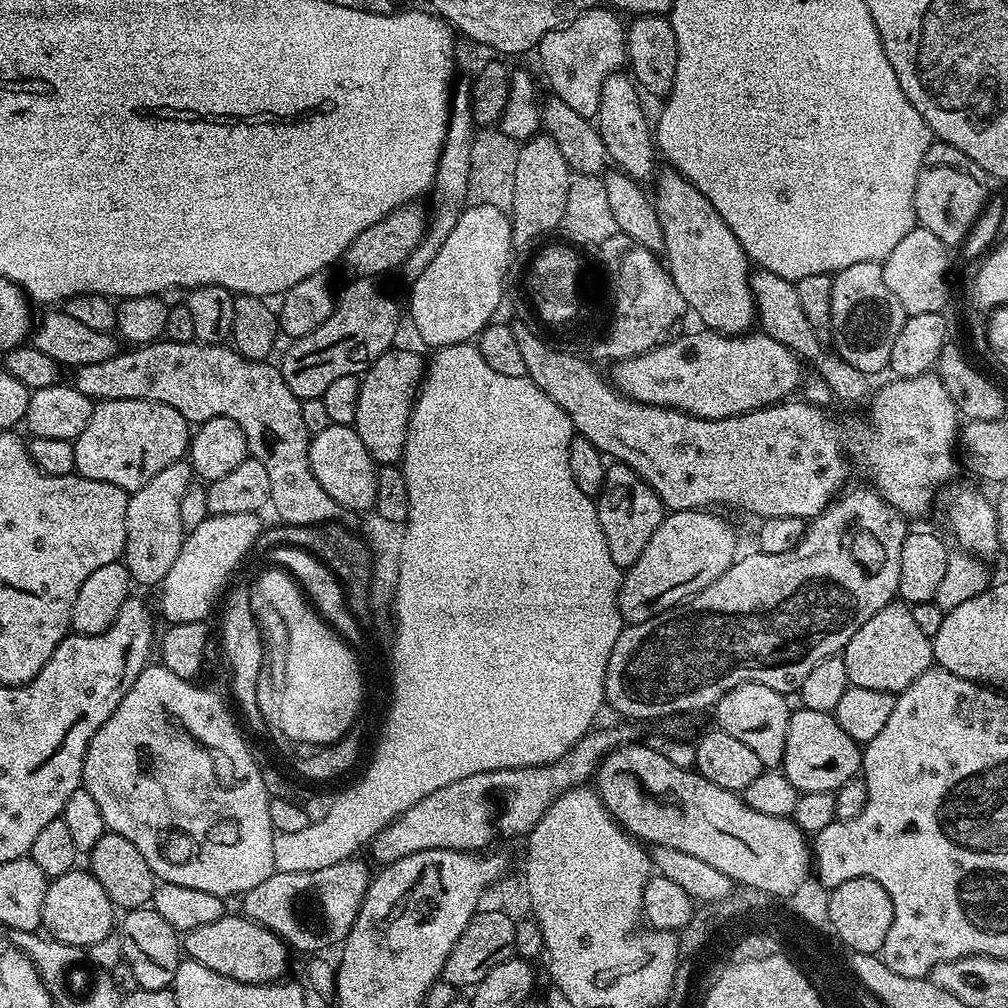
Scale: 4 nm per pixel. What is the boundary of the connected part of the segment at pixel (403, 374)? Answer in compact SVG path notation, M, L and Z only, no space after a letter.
M393 346L382 353L368 371L363 373L354 427L358 438L362 438L362 446L366 446L377 465L392 466L403 457L412 404L416 400L425 371L425 357L420 357L408 348Z

